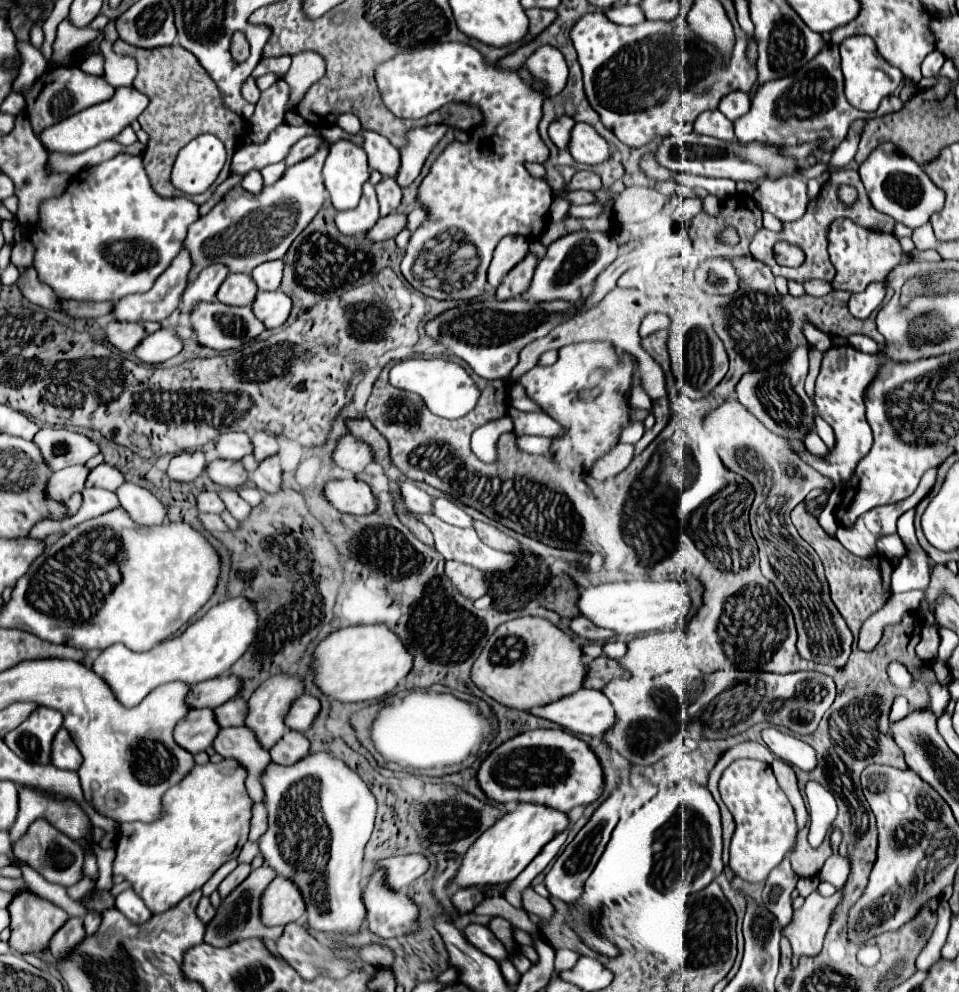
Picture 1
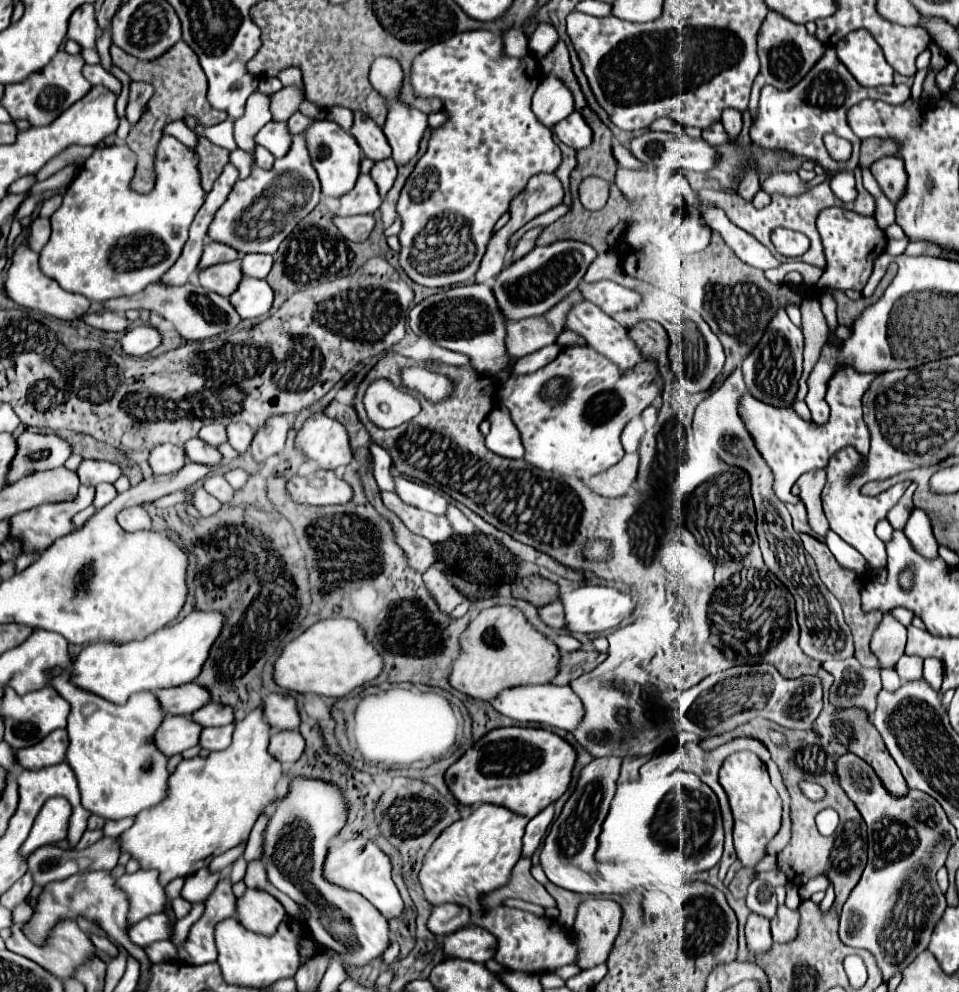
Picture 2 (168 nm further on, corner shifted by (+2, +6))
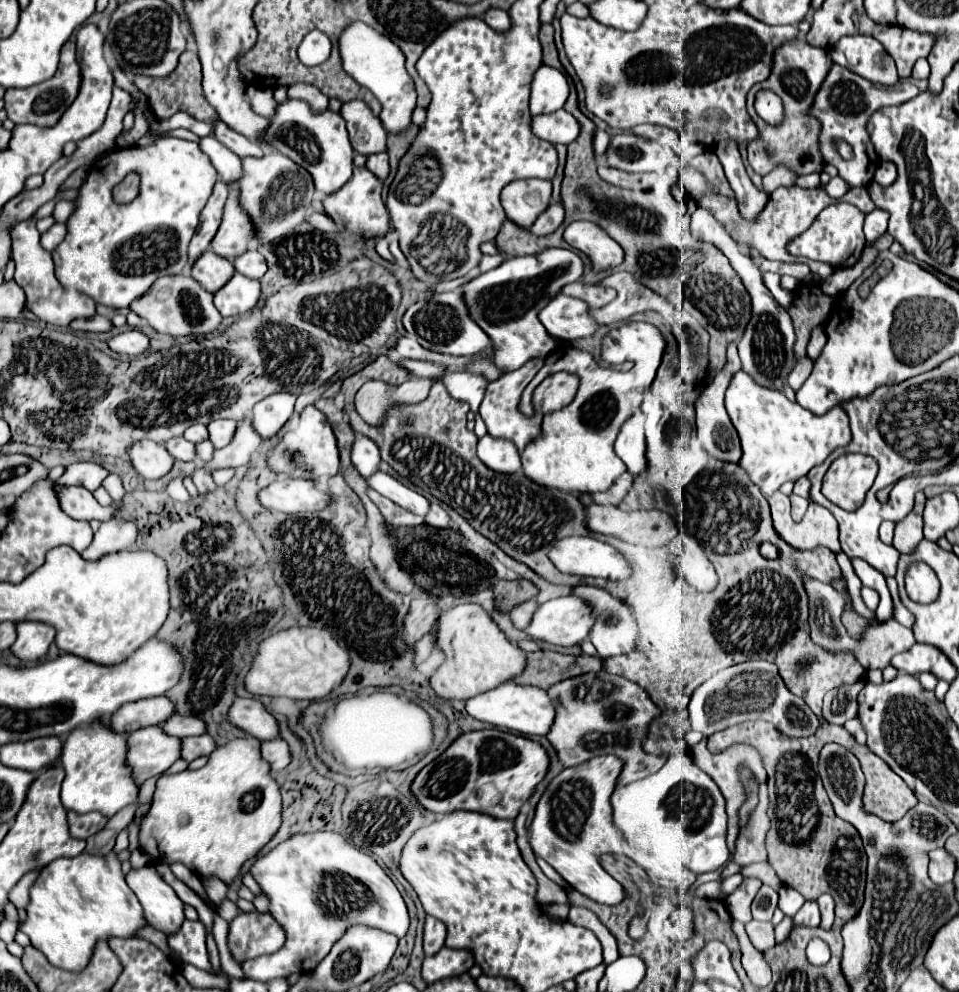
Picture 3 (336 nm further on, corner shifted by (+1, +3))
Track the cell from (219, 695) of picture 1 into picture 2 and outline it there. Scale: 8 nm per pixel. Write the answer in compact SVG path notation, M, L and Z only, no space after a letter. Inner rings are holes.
M196 682L158 690L154 694L160 700L160 708L164 710L164 714L180 714L180 716L188 716L188 714L196 712L210 700L208 690L198 686Z

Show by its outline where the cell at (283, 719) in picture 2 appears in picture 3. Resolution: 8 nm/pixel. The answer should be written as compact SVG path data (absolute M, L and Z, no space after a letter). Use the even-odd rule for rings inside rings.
M237 699L229 711L233 725L241 727L245 733L267 741L279 735L279 721L259 699Z

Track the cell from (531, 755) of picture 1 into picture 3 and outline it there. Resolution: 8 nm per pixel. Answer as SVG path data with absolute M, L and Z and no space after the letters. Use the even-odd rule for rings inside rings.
M499 729L471 731L463 733L445 753L439 755L439 759L421 769L413 781L411 791L421 801L421 805L433 813L451 813L457 809L465 809L465 811L481 811L499 819L515 819L521 807L531 799L537 785L545 779L549 765L551 765L549 753L537 741L531 741L515 733L501 733Z

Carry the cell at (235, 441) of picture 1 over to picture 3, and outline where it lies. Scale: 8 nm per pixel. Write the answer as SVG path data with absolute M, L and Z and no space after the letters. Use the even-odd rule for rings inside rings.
M195 423L193 427L189 427L189 429L185 431L185 439L193 441L193 443L201 443L201 441L209 439L209 433L207 433L207 425L203 425L203 423Z

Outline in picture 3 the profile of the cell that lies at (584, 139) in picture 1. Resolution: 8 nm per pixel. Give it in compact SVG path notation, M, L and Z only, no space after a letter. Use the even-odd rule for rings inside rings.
M559 109L557 113L533 117L533 133L537 133L537 137L545 141L551 141L553 145L557 143L569 145L579 137L581 125L571 113L567 113L565 109Z

